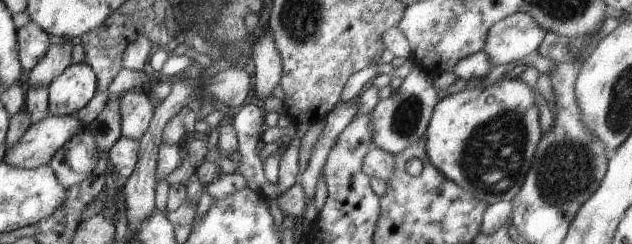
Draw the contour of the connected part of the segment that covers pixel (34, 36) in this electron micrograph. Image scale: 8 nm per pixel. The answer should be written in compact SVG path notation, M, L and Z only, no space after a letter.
M34 21L17 29L19 62L24 70L32 70L50 48L49 34Z

